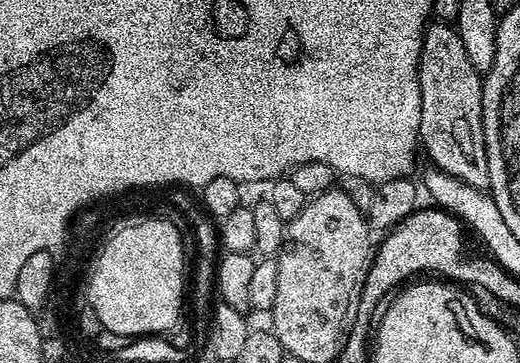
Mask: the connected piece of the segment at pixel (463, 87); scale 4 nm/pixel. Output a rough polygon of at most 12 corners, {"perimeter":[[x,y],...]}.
{"perimeter":[[448,21],[420,50],[422,151],[481,189],[481,72]]}

